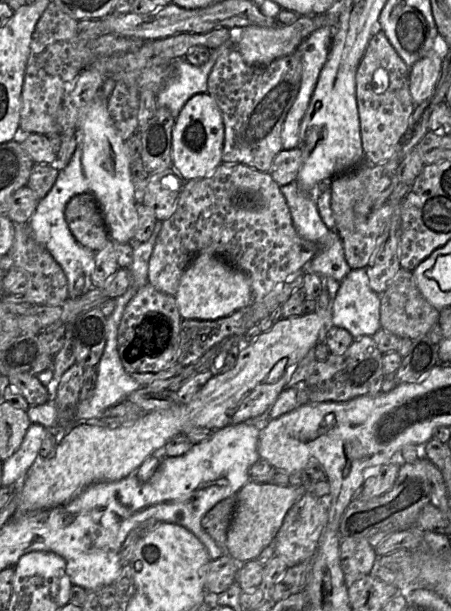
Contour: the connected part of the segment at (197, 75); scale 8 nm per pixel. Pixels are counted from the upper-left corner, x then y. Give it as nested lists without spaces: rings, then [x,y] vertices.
[[[231,40],[211,50],[209,59],[202,65],[195,66],[189,63],[185,56],[176,60],[165,85],[157,93],[157,106],[166,107],[174,118],[177,118],[185,103],[195,94],[207,93],[208,76],[217,59],[230,48],[235,47]]]

